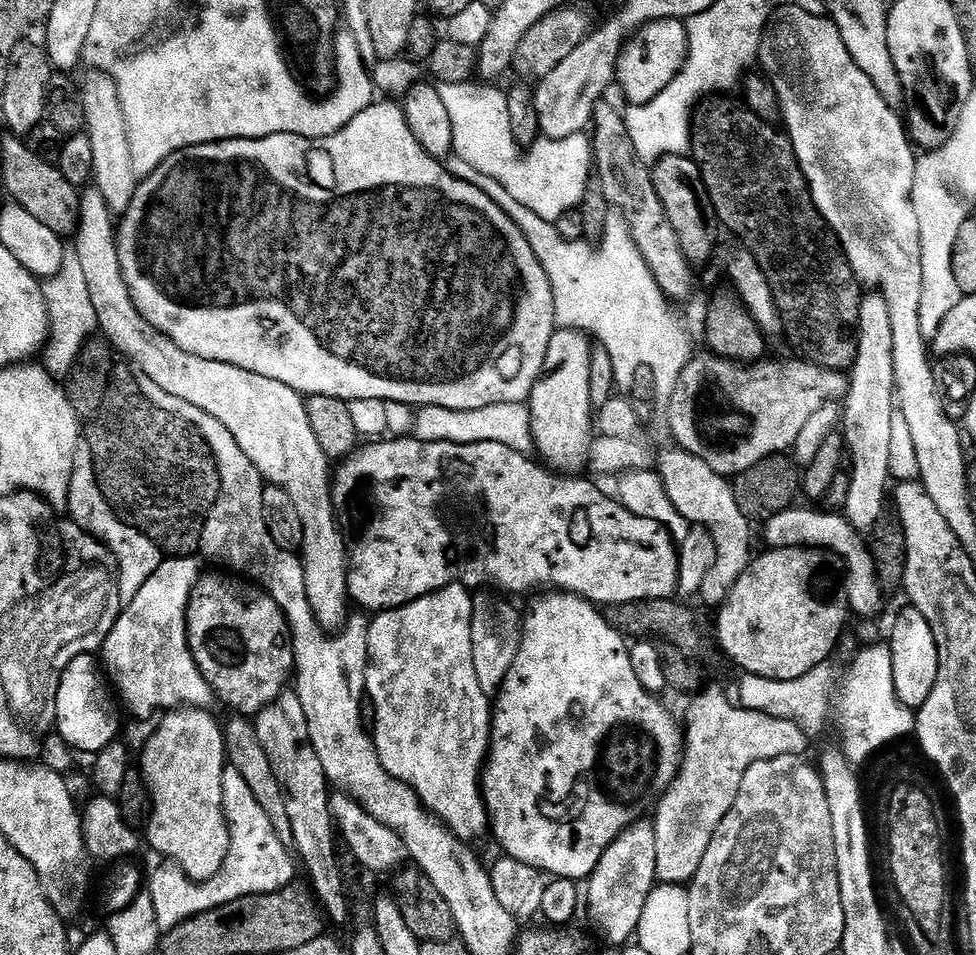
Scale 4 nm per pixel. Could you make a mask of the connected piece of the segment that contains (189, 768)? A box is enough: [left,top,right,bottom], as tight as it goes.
[142,708,228,882]

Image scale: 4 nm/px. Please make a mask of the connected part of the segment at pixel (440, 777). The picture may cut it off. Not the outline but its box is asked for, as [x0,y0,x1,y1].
[366,584,494,842]

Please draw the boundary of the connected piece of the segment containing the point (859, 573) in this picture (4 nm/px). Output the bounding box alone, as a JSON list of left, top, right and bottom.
[763,506,882,618]

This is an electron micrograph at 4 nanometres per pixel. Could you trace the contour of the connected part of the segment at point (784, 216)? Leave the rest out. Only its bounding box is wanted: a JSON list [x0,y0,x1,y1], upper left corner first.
[690,94,862,373]

